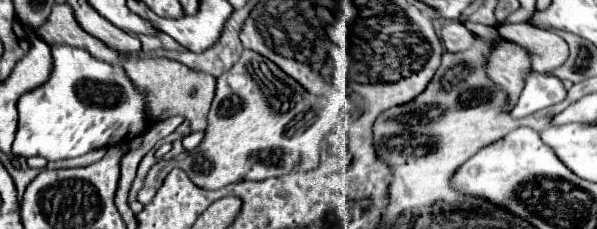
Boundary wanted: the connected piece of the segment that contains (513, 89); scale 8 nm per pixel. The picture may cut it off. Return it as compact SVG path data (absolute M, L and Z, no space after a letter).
M499 38L495 42L495 48L491 52L487 72L489 76L505 90L506 102L505 110L511 111L519 99L519 94L523 90L523 80L525 72L531 70L529 64L529 54L519 48L517 44Z

